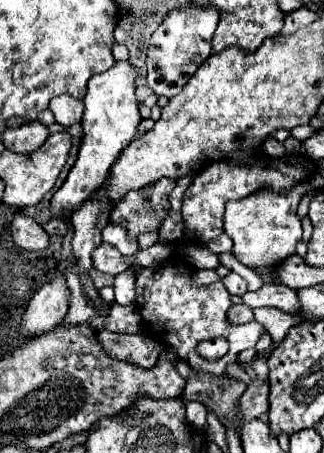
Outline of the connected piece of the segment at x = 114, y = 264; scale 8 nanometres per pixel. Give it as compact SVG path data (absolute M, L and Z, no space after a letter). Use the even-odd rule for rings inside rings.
M101 243L93 251L93 267L99 269L101 273L109 273L109 275L123 273L135 261L139 261L139 259L137 257L125 257L125 255L121 255L119 249L113 247L113 245L109 245L109 243Z

